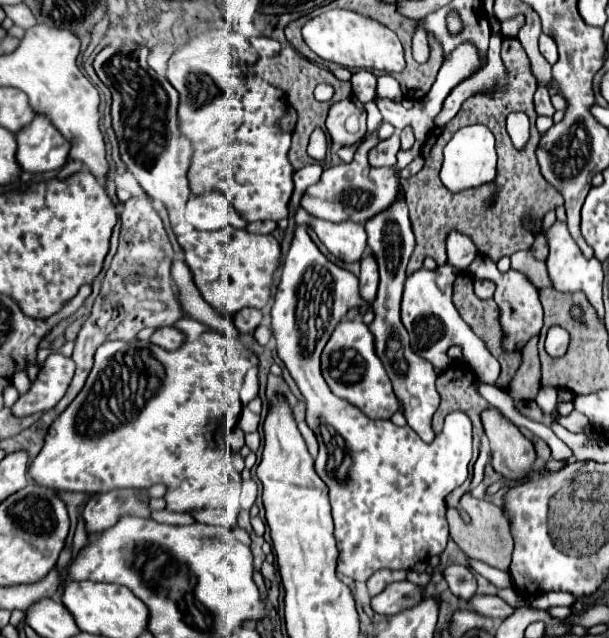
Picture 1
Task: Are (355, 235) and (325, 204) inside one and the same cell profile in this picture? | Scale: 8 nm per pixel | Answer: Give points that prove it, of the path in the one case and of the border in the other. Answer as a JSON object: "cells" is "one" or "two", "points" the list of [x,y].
{"cells":"two","points":[[300,206],[305,211],[307,211],[309,215],[312,215],[314,218],[317,219],[324,219],[328,222],[333,223],[355,222],[364,224]]}

